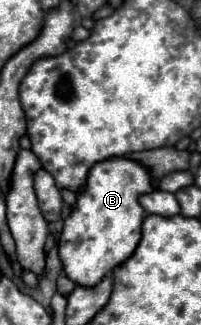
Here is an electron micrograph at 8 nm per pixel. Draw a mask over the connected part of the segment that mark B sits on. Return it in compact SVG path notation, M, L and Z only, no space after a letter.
M109 158L95 164L85 188L77 194L77 206L65 220L59 238L59 256L67 276L79 286L95 286L115 266L129 260L141 240L143 210L139 196L153 192L151 172L129 158Z

